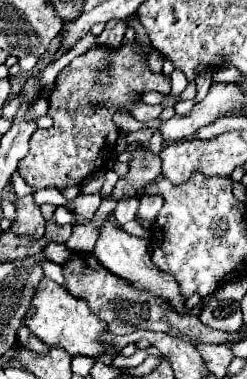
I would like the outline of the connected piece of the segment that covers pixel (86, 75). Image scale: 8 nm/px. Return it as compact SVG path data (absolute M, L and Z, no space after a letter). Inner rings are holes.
M125 42L121 52L101 52L101 48L93 46L87 54L77 56L59 72L55 90L49 98L49 116L53 118L53 128L37 130L31 136L29 156L21 160L17 172L29 186L33 186L33 190L63 190L67 186L81 184L85 176L101 170L113 156L119 130L111 116L117 110L127 112L125 106L133 104L131 96L135 92L145 94L149 90L169 94L171 82L163 72L155 74L149 70L147 60L133 42ZM101 102L109 104L109 108L97 108Z

